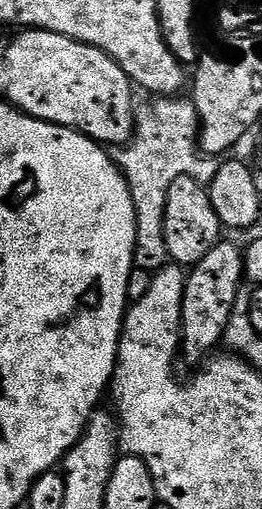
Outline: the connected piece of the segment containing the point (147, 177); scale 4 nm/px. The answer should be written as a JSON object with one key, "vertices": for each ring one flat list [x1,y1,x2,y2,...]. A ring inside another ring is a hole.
{"vertices":[[158,97,149,102,149,98,133,104,133,137,128,144,111,147,108,155,123,174,130,191,135,209,135,255,132,258,133,266,139,271,157,272,168,261,165,238,162,237,162,221,165,219,166,193,170,185,180,176,190,176,191,179,205,185,212,183,213,177,218,173,221,160,217,156,201,155,196,142,199,134,199,119,196,107,188,97]]}

